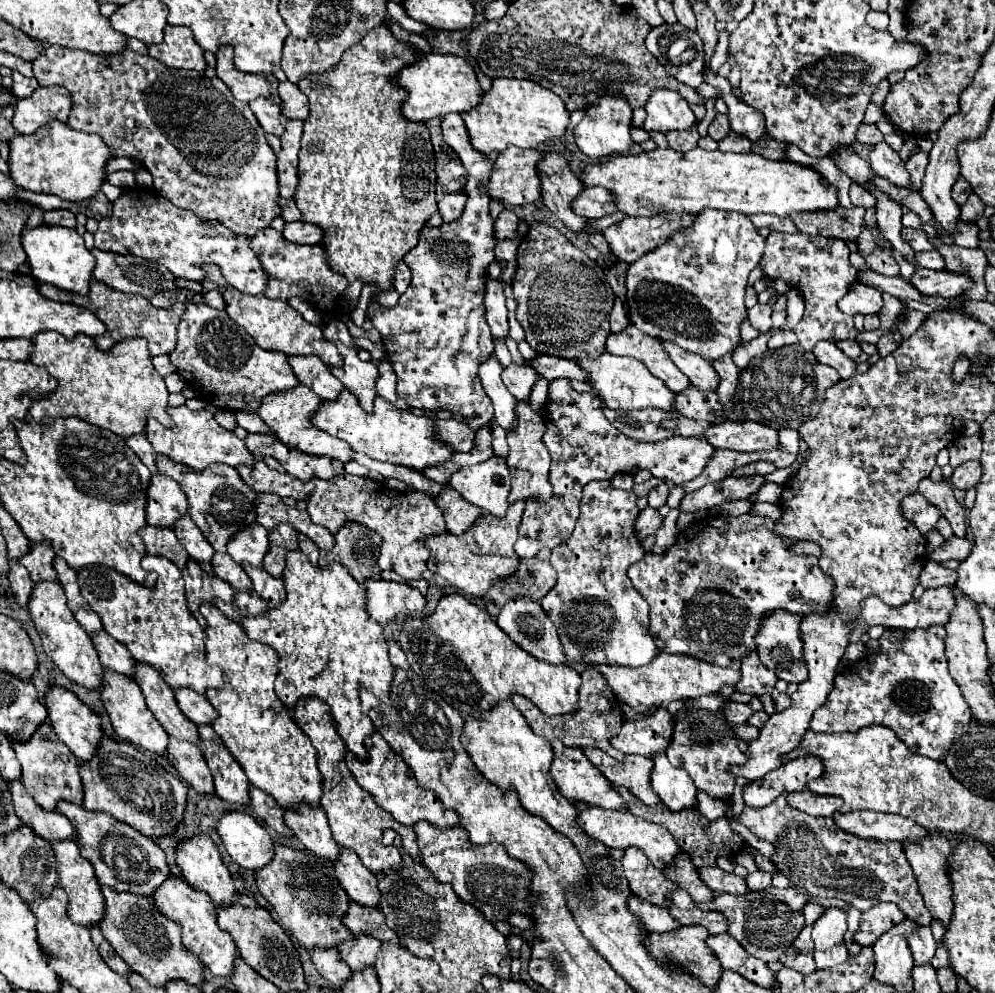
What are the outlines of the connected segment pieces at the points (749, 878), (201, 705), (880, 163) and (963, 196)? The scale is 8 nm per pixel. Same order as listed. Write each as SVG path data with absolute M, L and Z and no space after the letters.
M754 871L746 875L746 885L750 891L762 891L770 885L770 873L762 873L762 871Z
M178 687L174 689L174 697L176 703L180 707L180 711L196 725L200 723L212 723L212 719L216 719L216 709L208 703L208 699L192 689L186 687Z
M882 141L872 147L870 167L878 177L884 177L898 187L908 187L908 171L904 171L904 161L888 143Z
M960 177L960 179L954 183L954 189L952 189L952 197L954 197L954 201L956 201L958 205L964 205L970 193L972 193L970 183L968 183L964 177Z

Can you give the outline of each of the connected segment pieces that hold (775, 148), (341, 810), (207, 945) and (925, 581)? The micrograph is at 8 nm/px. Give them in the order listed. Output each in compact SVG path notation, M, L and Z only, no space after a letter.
M764 133L758 141L752 141L752 153L760 153L764 155L766 159L788 159L786 157L786 149L788 149L788 143L784 141L776 141L774 137L770 137L768 133Z
M304 697L298 699L298 703L294 705L294 721L296 725L308 735L308 739L312 741L312 745L318 751L318 769L322 773L322 797L320 797L320 805L326 811L328 817L328 825L332 831L332 837L338 845L342 847L350 847L354 849L354 853L360 857L360 861L372 871L372 873L380 873L388 867L400 867L402 857L398 853L396 847L386 847L382 845L382 831L384 829L394 829L400 837L402 837L402 849L410 851L412 855L416 855L416 859L420 861L420 853L416 847L416 833L412 827L398 823L388 811L380 809L372 795L364 789L360 789L352 777L352 773L348 771L346 763L344 763L344 755L346 755L346 745L342 741L342 737L336 731L334 719L332 719L332 711L330 707L318 699L318 697Z
M168 877L162 883L162 887L156 889L154 901L156 901L156 907L160 913L164 913L168 919L172 919L174 923L178 923L182 927L182 943L202 959L204 967L208 967L212 971L212 975L218 975L218 977L232 975L232 969L236 965L236 957L240 957L240 951L234 945L232 937L218 927L216 907L212 905L212 901L206 893L192 889L188 883L184 883L184 879Z
M928 561L918 577L918 583L924 587L924 589L930 589L930 587L944 587L944 585L954 585L956 583L956 571L952 569L944 569L940 563L934 563L934 561Z

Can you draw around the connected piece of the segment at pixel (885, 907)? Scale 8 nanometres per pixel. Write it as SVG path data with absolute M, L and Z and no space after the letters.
M878 903L872 907L872 911L864 911L860 919L860 929L854 935L854 943L868 947L874 945L886 931L890 931L894 925L902 923L904 915L900 915L898 907L892 907L892 903Z

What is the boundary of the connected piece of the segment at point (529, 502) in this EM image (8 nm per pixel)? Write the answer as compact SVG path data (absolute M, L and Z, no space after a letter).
M554 379L550 383L542 415L546 425L544 445L552 457L552 497L548 501L538 501L536 497L526 499L526 509L518 527L518 541L514 545L518 557L536 557L540 549L554 549L572 535L580 515L580 491L590 481L612 479L614 473L638 473L640 469L648 469L662 481L682 485L698 477L704 463L708 463L714 453L714 447L702 437L670 437L656 443L626 437L604 417L600 399L592 393L574 391L568 379Z

